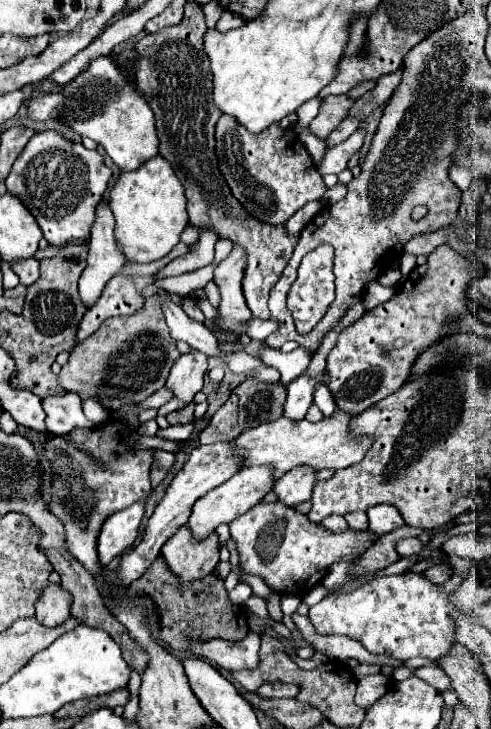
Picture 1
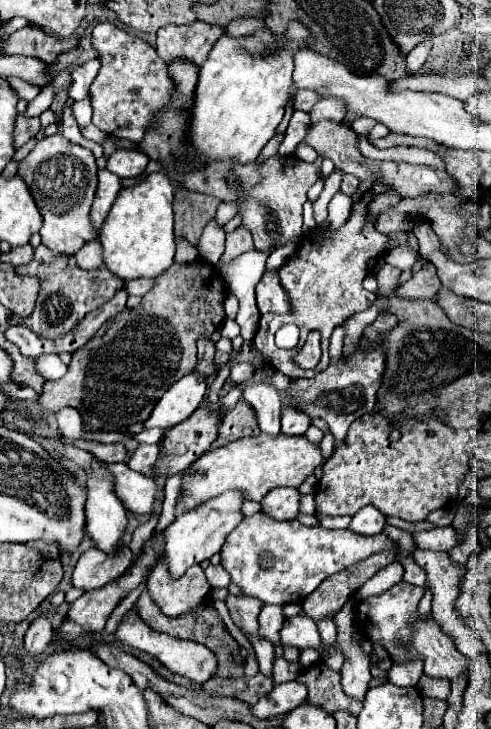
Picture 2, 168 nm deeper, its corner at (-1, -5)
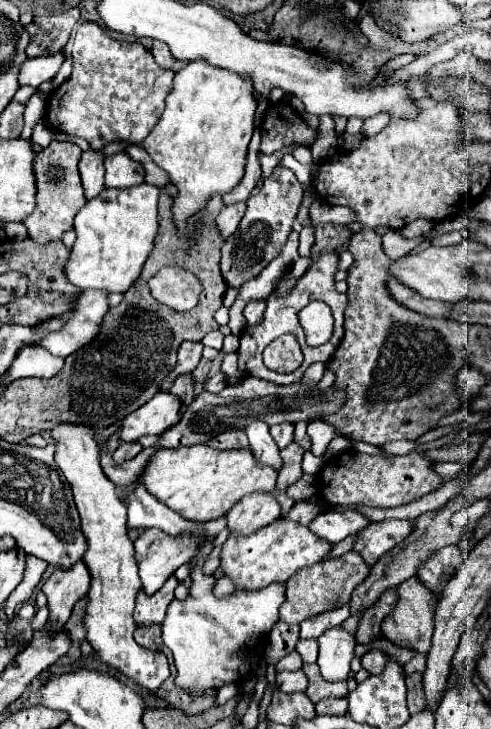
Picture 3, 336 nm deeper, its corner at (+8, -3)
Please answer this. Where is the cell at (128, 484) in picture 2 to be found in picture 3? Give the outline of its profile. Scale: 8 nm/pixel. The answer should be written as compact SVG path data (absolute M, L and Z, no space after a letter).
M137 488L129 496L127 524L131 528L159 528L165 534L179 538L185 534L203 534L203 542L197 554L191 558L191 586L185 600L173 600L167 608L167 616L161 624L163 642L173 652L177 666L177 688L191 696L203 696L207 690L219 690L225 684L239 684L253 674L249 658L257 658L257 648L267 638L273 624L279 620L279 608L285 602L285 584L269 584L267 588L249 592L235 590L231 596L215 596L213 588L217 578L203 572L203 564L213 552L213 540L219 530L225 528L225 518L211 522L191 522L177 516L171 508L165 508L159 500L153 500L143 488Z

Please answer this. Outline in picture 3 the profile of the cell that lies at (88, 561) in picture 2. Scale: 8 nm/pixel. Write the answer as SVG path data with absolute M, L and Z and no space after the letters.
M83 562L69 568L69 572L55 570L43 584L41 592L47 596L49 624L53 634L61 632L63 624L71 616L75 602L83 598L85 588L89 588L89 572Z

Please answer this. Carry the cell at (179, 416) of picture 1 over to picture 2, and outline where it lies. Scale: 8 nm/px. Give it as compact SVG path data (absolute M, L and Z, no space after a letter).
M159 476L155 477L154 480L158 487L157 500L155 502L155 510L154 513L150 516L148 522L140 525L133 533L132 541L128 545L133 552L133 560L130 566L126 569L126 572L128 572L127 570L129 570L132 567L132 564L136 562L136 558L138 558L138 556L140 556L140 554L142 553L143 545L152 536L162 511L162 504L165 498L164 488L167 477Z

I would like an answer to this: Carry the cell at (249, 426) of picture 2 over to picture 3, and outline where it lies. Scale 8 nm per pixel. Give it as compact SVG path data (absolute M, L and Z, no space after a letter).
M229 430L229 432L223 432L223 434L215 436L213 440L209 440L207 446L209 448L215 448L215 450L241 450L241 448L249 448L245 430Z

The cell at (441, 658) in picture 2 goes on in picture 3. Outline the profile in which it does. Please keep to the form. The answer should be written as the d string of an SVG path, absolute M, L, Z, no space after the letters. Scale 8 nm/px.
M411 576L409 580L401 582L397 586L397 604L393 608L391 614L387 614L381 622L381 632L385 638L405 646L405 648L413 648L421 654L429 652L429 644L431 644L431 636L433 636L433 608L437 604L437 600L429 594L429 590L421 584L421 580L417 576Z

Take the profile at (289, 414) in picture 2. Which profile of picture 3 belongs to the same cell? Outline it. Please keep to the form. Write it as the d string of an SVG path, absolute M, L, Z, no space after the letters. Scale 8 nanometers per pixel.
M277 424L269 428L269 432L279 448L285 448L293 440L293 424Z

